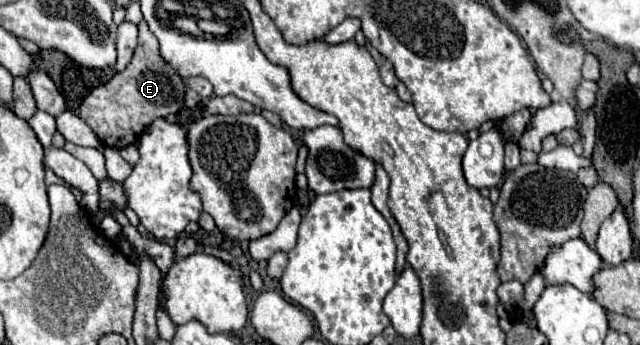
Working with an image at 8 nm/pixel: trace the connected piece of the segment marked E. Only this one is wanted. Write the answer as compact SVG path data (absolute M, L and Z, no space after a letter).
M139 23L139 45L131 57L125 71L113 75L107 85L95 87L81 103L79 117L95 131L105 147L123 149L133 145L143 133L145 125L159 117L169 117L179 113L185 105L185 81L179 73L167 65L159 53L159 41L149 31L147 23Z

